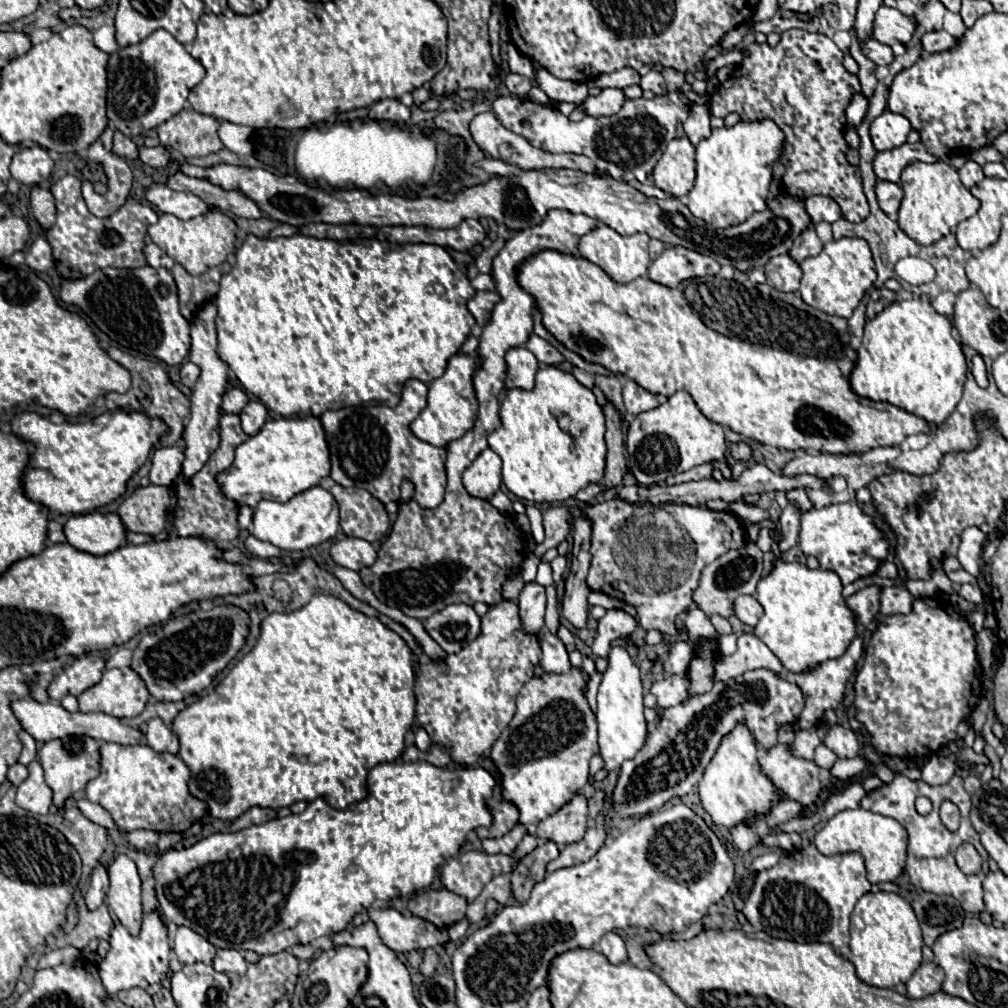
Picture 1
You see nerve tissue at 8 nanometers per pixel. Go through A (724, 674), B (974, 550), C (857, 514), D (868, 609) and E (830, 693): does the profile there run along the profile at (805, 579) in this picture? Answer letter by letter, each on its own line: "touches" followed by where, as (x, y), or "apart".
A: touches (769, 649)
B: apart
C: touches (835, 573)
D: touches (851, 611)
E: touches (843, 652)

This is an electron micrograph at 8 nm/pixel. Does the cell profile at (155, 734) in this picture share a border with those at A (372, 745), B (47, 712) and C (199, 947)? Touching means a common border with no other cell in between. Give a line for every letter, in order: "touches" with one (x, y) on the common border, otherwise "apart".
A: touches (177, 737)
B: touches (144, 736)
C: apart

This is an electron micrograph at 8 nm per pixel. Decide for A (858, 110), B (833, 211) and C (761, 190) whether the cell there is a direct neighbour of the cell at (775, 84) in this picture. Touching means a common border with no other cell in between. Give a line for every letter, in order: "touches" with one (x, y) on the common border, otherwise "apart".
A: touches (849, 104)
B: touches (830, 198)
C: touches (777, 125)

